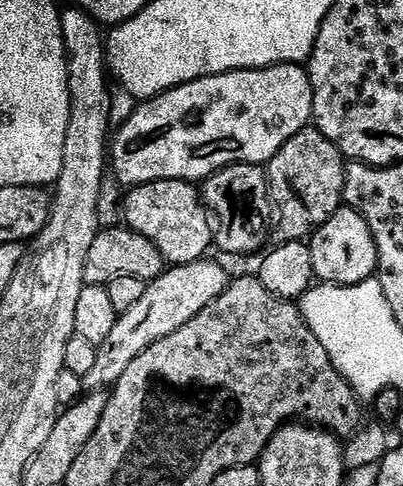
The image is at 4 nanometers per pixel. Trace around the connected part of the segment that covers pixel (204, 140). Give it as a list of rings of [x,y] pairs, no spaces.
[[[281,63],[278,66],[261,67],[260,69],[244,69],[243,71],[229,71],[219,75],[209,75],[196,81],[188,81],[184,85],[174,87],[170,91],[161,91],[156,98],[139,102],[131,110],[127,119],[121,120],[119,129],[112,139],[112,175],[120,182],[126,183],[127,188],[137,187],[140,183],[151,183],[152,181],[164,181],[165,179],[189,179],[191,181],[204,181],[219,171],[222,167],[230,167],[233,163],[257,163],[259,165],[269,164],[276,153],[296,133],[303,131],[305,127],[311,126],[314,118],[314,94],[310,84],[310,73],[305,66],[296,63]]]

